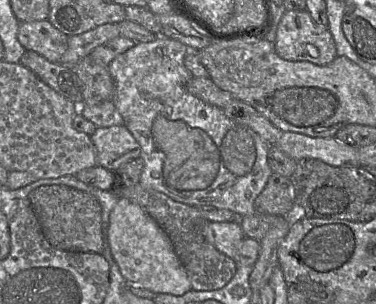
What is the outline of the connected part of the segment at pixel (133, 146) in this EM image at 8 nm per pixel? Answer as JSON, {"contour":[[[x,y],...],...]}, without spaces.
{"contour":[[[124,125],[97,127],[91,139],[97,154],[97,166],[116,172],[126,162],[140,157],[140,144]]]}

